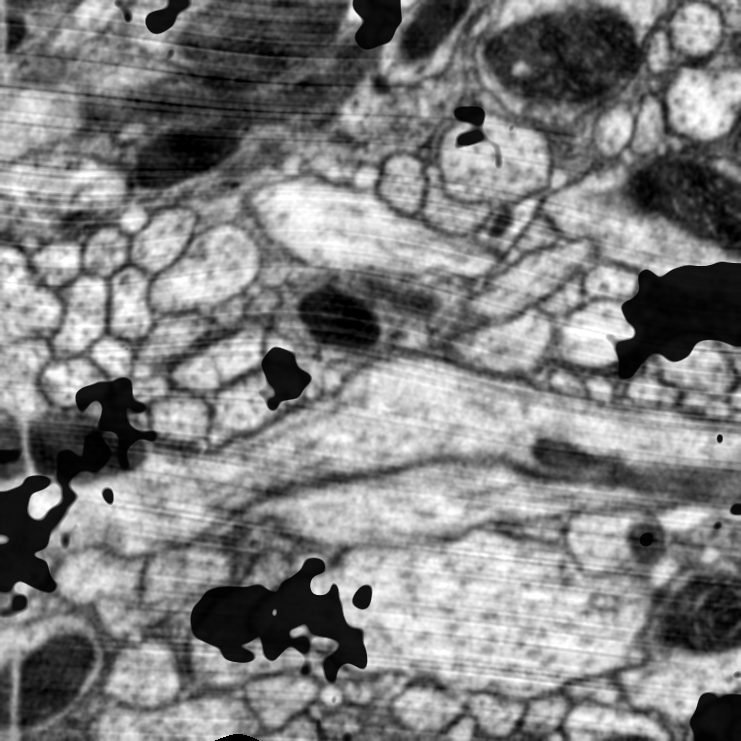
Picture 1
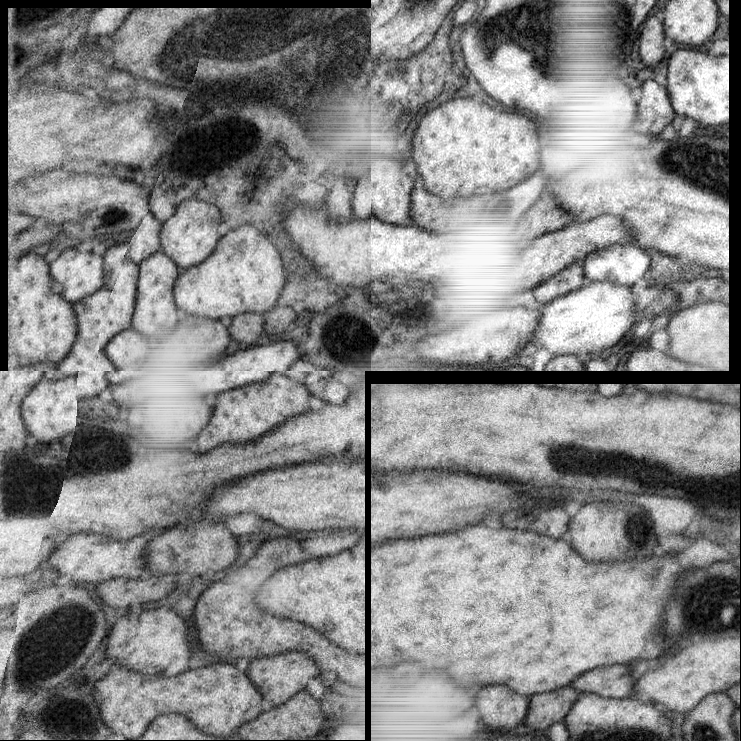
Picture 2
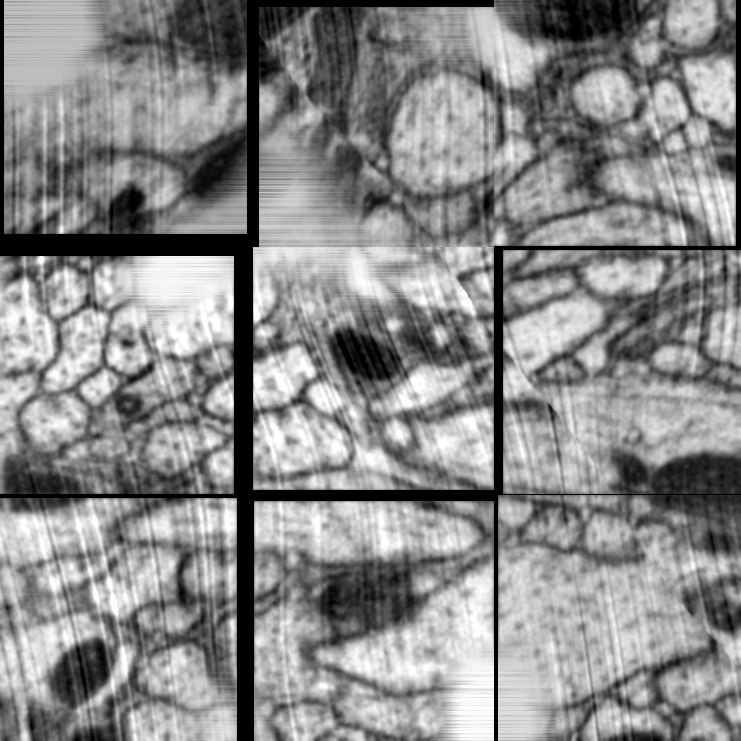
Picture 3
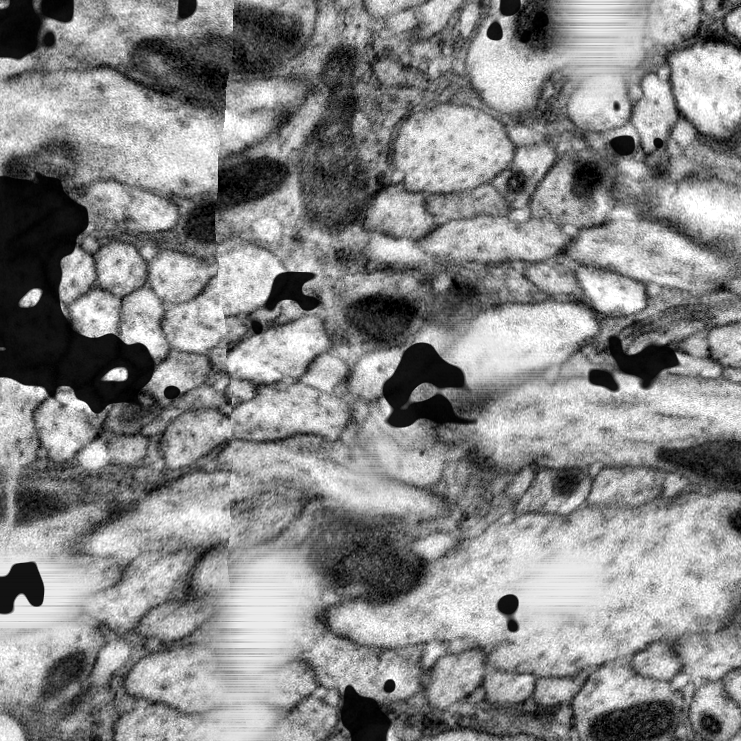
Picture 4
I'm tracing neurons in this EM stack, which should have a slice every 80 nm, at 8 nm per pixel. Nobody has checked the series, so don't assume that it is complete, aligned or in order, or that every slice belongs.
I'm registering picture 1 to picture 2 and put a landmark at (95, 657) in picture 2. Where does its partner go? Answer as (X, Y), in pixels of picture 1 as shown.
(99, 691)

